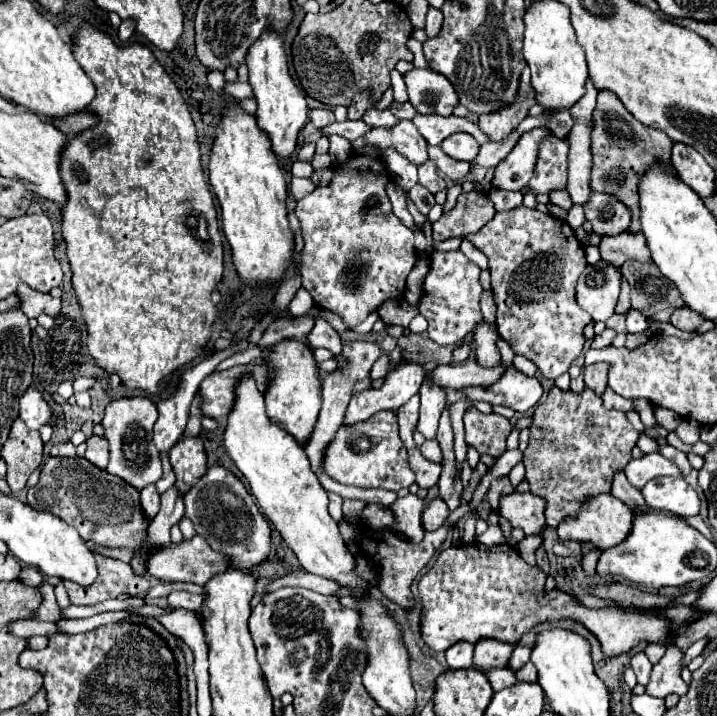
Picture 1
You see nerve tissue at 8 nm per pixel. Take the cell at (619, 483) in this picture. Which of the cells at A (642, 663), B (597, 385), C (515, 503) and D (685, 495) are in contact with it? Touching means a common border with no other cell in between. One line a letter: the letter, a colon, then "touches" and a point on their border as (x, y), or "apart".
A: apart
B: apart
C: apart
D: touches (643, 498)

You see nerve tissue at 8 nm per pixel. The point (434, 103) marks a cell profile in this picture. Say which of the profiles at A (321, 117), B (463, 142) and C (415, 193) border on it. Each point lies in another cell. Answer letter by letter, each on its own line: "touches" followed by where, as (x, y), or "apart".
A: apart
B: apart
C: apart

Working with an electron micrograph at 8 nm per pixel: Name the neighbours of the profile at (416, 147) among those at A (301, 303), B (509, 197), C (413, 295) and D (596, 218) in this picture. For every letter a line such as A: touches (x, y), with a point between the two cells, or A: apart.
A: touches (311, 296)
B: apart
C: touches (408, 274)
D: apart

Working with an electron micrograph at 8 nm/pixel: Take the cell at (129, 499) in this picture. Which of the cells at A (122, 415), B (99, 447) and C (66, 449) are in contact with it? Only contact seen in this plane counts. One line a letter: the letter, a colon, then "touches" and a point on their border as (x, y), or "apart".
A: touches (121, 478)
B: touches (93, 463)
C: touches (63, 457)

